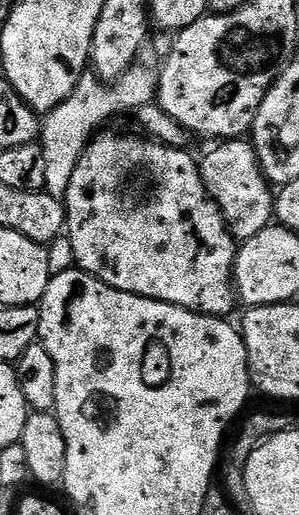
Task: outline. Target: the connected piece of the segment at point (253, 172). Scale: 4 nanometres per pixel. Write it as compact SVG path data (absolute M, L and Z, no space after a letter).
M222 140L215 146L218 147L208 151L203 158L200 158L202 179L207 192L210 194L210 199L220 208L226 221L226 227L230 229L230 234L235 240L245 240L256 236L256 232L260 232L265 226L271 225L274 218L275 191L272 189L270 181L262 174L258 157L249 141Z

